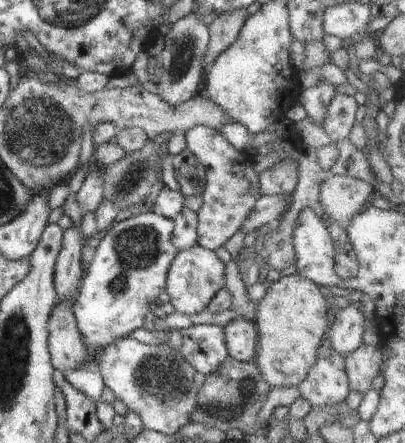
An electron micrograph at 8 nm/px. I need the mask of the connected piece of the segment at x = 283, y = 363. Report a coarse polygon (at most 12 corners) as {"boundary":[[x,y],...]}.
{"boundary":[[291,269],[258,301],[255,363],[298,387],[329,328],[319,286]]}

